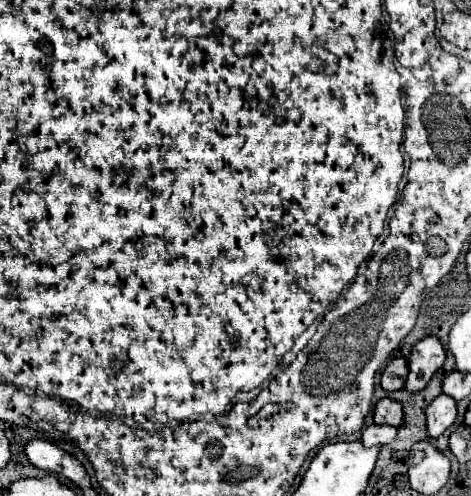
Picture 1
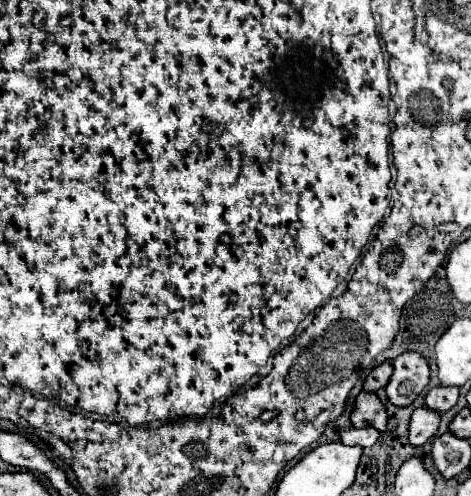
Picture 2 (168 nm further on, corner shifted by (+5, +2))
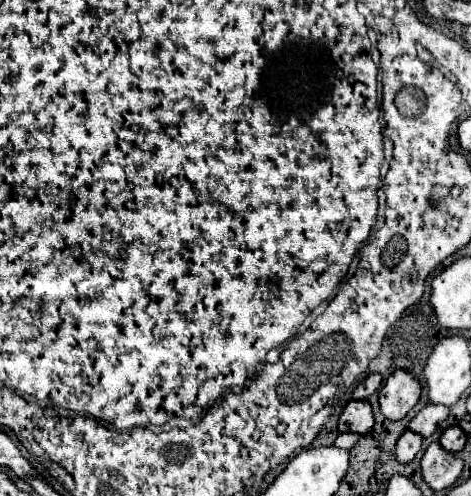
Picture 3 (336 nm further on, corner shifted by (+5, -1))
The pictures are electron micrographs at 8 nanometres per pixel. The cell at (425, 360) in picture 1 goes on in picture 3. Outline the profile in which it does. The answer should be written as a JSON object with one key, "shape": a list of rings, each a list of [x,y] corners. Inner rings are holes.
{"shape":[[[395,371],[385,387],[379,391],[379,409],[385,419],[399,421],[403,419],[419,401],[419,381],[413,379],[407,371]]]}

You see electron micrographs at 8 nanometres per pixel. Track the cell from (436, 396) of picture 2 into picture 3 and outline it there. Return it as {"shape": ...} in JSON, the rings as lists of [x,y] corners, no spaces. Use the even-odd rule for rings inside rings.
{"shape":[[[427,405],[423,407],[409,423],[409,431],[421,435],[421,437],[429,437],[437,431],[437,427],[449,417],[449,407],[441,407],[441,405]]]}

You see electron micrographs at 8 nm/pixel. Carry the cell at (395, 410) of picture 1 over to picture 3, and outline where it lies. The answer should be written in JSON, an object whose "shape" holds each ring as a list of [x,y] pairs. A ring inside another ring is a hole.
{"shape":[[[349,401],[337,421],[339,433],[367,435],[373,429],[373,413],[367,401]]]}

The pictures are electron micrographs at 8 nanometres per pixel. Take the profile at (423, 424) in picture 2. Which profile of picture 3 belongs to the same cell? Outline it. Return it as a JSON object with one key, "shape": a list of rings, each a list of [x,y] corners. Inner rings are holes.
{"shape":[[[409,429],[399,437],[397,441],[397,449],[395,449],[395,459],[399,463],[411,463],[417,455],[417,451],[421,449],[423,439],[419,435],[413,435]]]}

